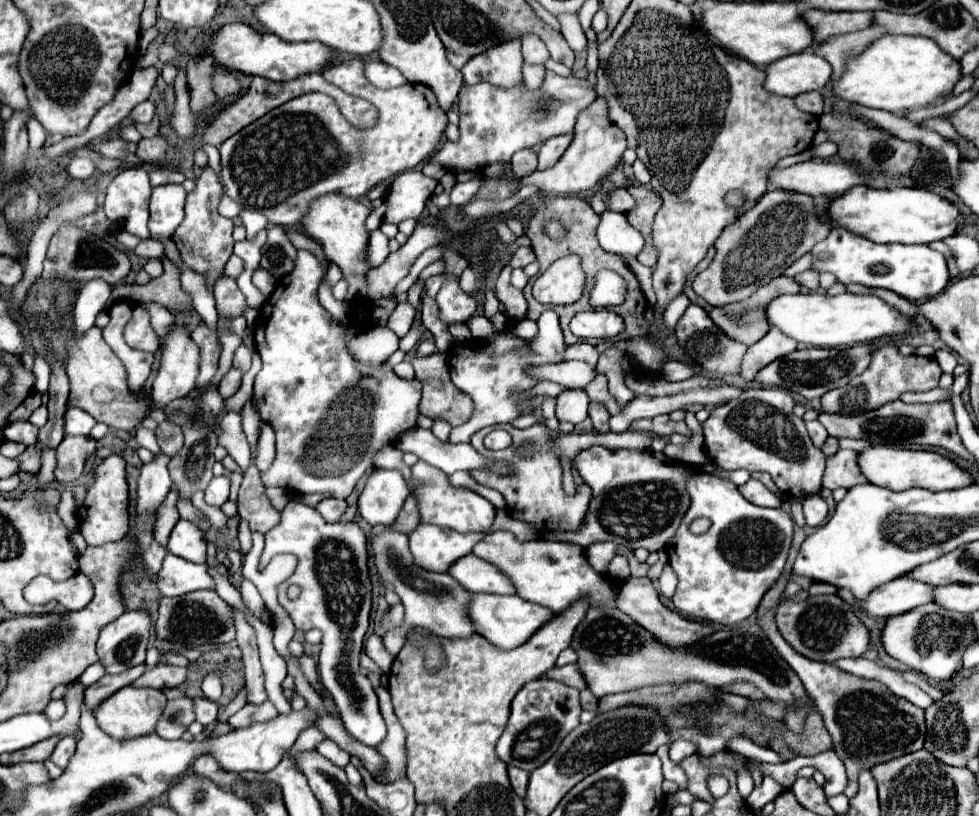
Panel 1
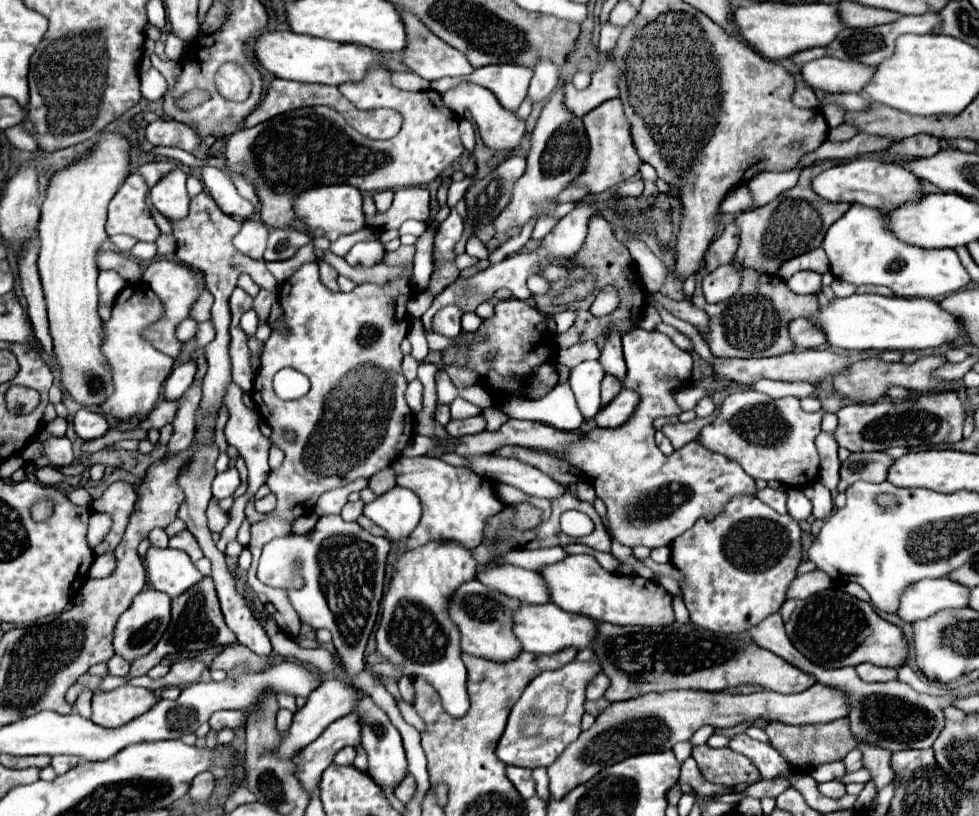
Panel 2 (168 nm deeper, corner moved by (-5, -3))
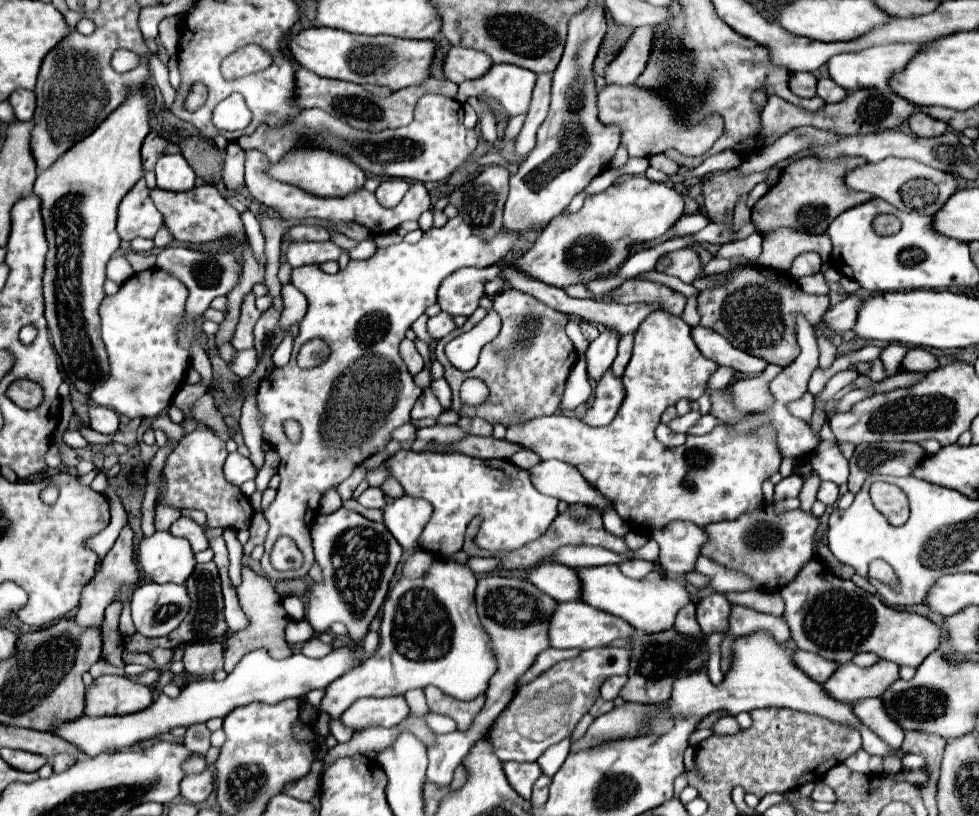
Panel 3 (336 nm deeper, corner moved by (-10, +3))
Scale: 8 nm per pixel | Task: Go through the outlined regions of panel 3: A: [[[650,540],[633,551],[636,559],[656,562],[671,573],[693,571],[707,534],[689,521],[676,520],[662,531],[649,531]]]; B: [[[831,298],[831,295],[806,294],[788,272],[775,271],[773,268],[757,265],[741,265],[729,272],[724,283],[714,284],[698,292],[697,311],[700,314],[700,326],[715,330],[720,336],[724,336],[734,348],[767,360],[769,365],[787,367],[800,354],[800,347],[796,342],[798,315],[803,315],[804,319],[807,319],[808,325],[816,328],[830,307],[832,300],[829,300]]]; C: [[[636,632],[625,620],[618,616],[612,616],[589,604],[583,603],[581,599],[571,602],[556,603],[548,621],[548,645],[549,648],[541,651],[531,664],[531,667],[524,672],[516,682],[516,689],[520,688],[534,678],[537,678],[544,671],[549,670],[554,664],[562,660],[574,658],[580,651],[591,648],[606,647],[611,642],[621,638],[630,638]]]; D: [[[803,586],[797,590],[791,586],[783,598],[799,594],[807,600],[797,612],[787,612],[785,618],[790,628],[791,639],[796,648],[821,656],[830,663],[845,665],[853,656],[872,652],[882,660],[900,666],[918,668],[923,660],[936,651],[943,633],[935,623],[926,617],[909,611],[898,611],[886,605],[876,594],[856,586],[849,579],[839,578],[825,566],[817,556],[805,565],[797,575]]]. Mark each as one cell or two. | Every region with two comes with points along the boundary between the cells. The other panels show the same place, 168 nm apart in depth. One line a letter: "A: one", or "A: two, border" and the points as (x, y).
A: two, border (650, 539), (652, 538), (659, 547), (657, 563)
B: one
C: two, border (550, 647), (576, 647), (579, 651)
D: one

